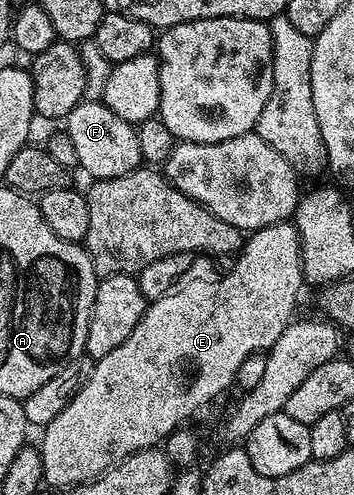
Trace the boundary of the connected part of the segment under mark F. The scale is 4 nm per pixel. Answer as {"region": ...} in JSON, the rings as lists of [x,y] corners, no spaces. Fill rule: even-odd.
{"region":[[[86,99],[78,104],[65,118],[64,131],[75,144],[79,168],[83,168],[95,180],[118,178],[134,173],[143,162],[135,126],[120,119],[118,115],[113,115],[99,100]]]}

